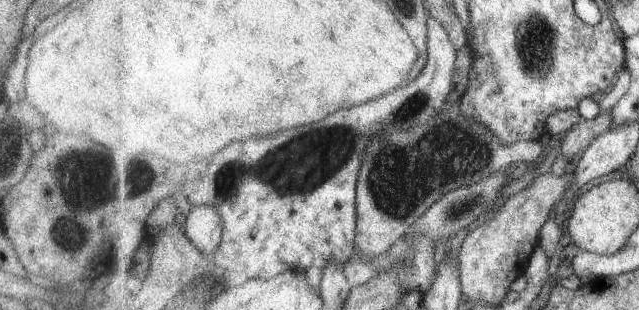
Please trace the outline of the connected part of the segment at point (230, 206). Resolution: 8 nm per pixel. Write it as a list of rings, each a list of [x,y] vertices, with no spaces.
[[[430,16],[427,22],[429,27],[427,61],[413,82],[389,93],[388,96],[384,96],[381,100],[371,101],[356,108],[350,108],[348,111],[346,111],[346,109],[338,110],[337,112],[331,113],[323,120],[308,125],[296,126],[290,129],[285,129],[284,131],[268,134],[267,136],[254,136],[243,142],[240,140],[233,141],[230,145],[227,145],[222,149],[221,152],[215,153],[204,163],[203,167],[206,171],[201,178],[185,183],[183,192],[186,195],[186,198],[192,203],[193,208],[209,205],[214,209],[217,209],[218,213],[221,215],[223,223],[223,240],[216,253],[214,253],[214,257],[211,257],[211,260],[219,271],[224,271],[229,276],[232,285],[244,283],[252,278],[266,281],[275,278],[277,275],[283,274],[288,269],[294,271],[306,271],[309,267],[316,266],[324,270],[331,264],[331,262],[336,266],[344,268],[347,262],[353,259],[355,240],[358,235],[357,183],[366,148],[368,148],[368,145],[375,140],[375,136],[384,134],[387,128],[392,127],[394,130],[401,132],[402,130],[410,130],[411,128],[417,128],[418,126],[425,124],[430,118],[437,116],[438,112],[443,110],[443,106],[447,102],[447,99],[450,98],[451,94],[454,92],[454,71],[456,71],[456,61],[458,61],[458,48],[454,46],[452,41],[450,41],[450,37],[448,37],[444,25],[442,25],[438,19],[434,19]]]

